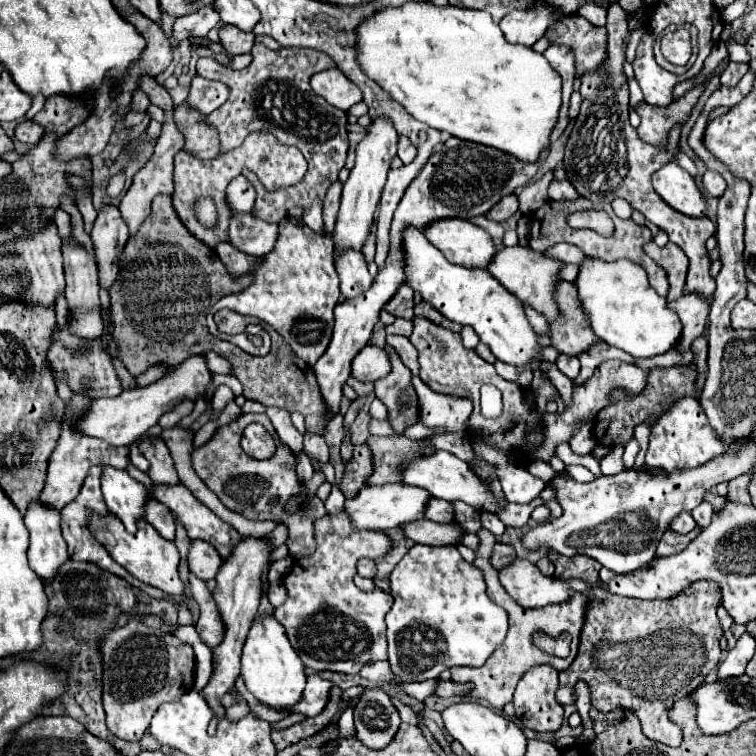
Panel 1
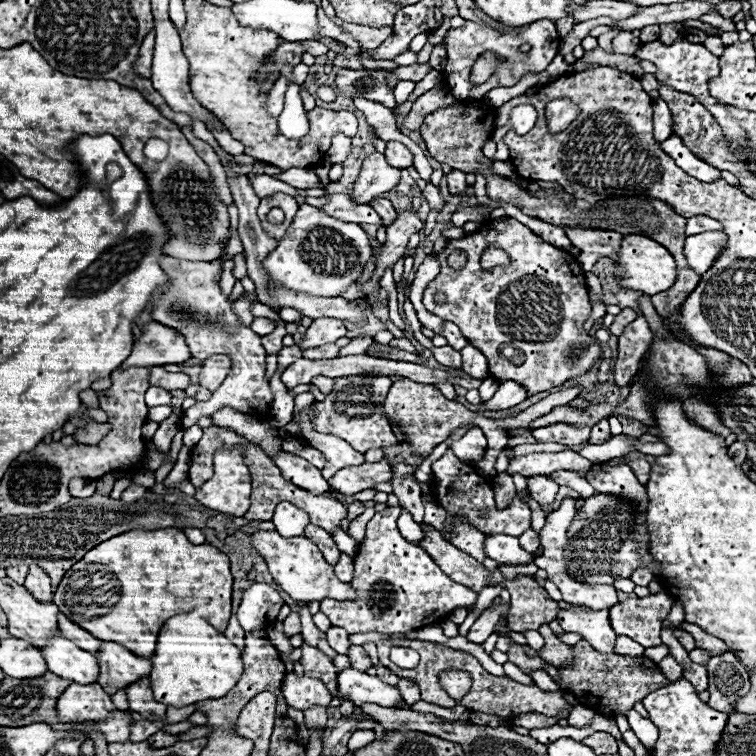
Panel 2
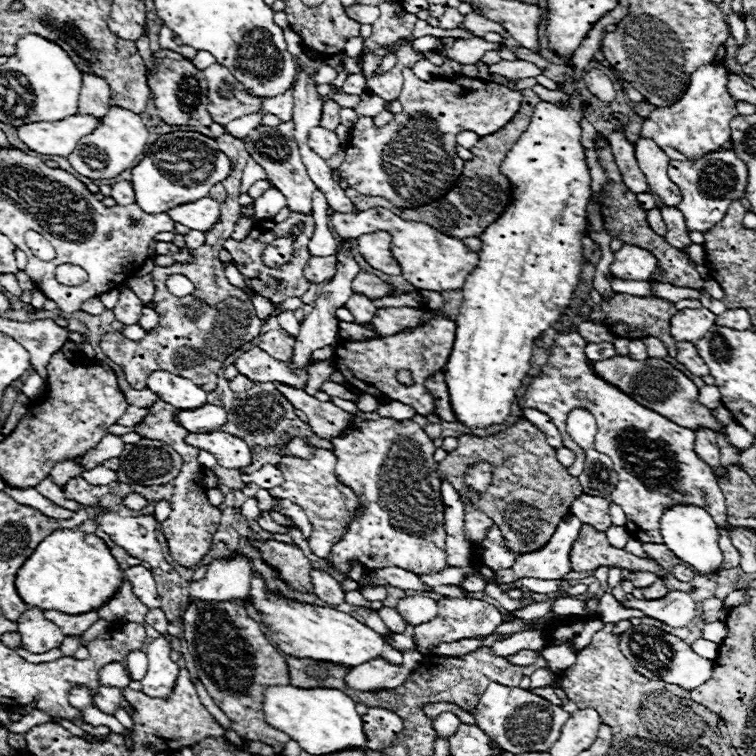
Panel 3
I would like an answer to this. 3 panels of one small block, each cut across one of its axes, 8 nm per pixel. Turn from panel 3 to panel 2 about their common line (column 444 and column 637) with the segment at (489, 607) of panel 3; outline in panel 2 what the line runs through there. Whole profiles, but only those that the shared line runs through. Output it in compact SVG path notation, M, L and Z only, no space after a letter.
M650 594L646 598L628 598L610 608L610 622L616 634L630 636L644 648L660 646L662 620L668 616L674 600L666 594Z

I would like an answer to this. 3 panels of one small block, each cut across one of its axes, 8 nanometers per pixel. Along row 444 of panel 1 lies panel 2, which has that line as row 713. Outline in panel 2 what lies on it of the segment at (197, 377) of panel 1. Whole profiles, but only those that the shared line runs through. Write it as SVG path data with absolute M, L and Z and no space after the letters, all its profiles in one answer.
M112 712L108 720L94 722L94 726L104 734L108 742L128 742L130 734L130 712Z

